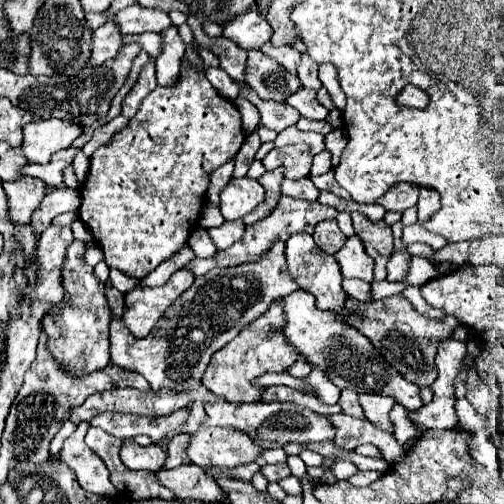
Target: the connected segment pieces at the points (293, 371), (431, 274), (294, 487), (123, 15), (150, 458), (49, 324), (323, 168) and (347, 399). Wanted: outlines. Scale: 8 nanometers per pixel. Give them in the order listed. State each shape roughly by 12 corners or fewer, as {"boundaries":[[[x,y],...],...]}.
{"boundaries":[[[299,358],[297,364],[287,368],[291,376],[305,378],[311,370],[307,360]],[[412,256],[405,282],[423,286],[437,277],[437,267],[421,256]],[[295,476],[283,478],[279,486],[287,494],[299,496],[301,482]],[[131,6],[115,18],[123,34],[163,32],[167,12]],[[159,444],[121,446],[121,460],[129,470],[157,472],[165,464]],[[67,248],[69,306],[49,308],[49,350],[83,376],[109,364],[105,284]],[[323,150],[315,154],[311,176],[329,172],[331,152]],[[341,390],[342,413],[366,420],[357,394]]]}

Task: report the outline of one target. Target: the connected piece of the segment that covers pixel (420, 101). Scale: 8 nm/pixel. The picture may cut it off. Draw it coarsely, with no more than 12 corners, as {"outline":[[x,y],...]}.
{"outline":[[415,84],[397,94],[397,106],[423,110],[429,96]]}

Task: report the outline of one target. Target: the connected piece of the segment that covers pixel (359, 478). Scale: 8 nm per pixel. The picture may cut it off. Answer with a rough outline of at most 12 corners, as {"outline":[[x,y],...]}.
{"outline":[[359,471],[349,478],[353,486],[367,486],[379,478],[377,471]]}

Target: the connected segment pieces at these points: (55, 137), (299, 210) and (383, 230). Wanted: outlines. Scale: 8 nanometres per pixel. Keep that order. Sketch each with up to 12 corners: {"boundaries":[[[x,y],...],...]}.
{"boundaries":[[[41,120],[23,126],[29,162],[47,164],[81,136],[69,120]],[[283,196],[267,218],[247,226],[231,248],[185,268],[195,276],[215,266],[261,260],[275,242],[311,234],[335,208]],[[351,212],[355,234],[375,260],[375,280],[385,280],[393,252],[387,222]]]}

